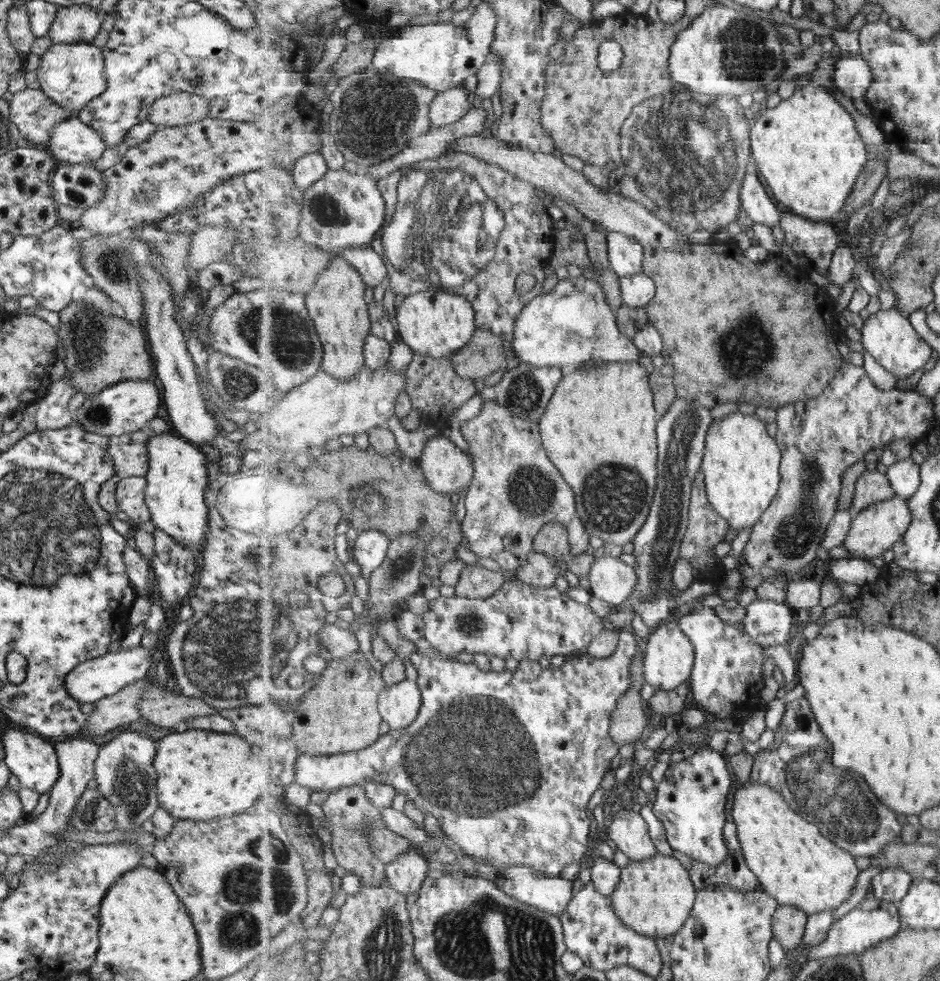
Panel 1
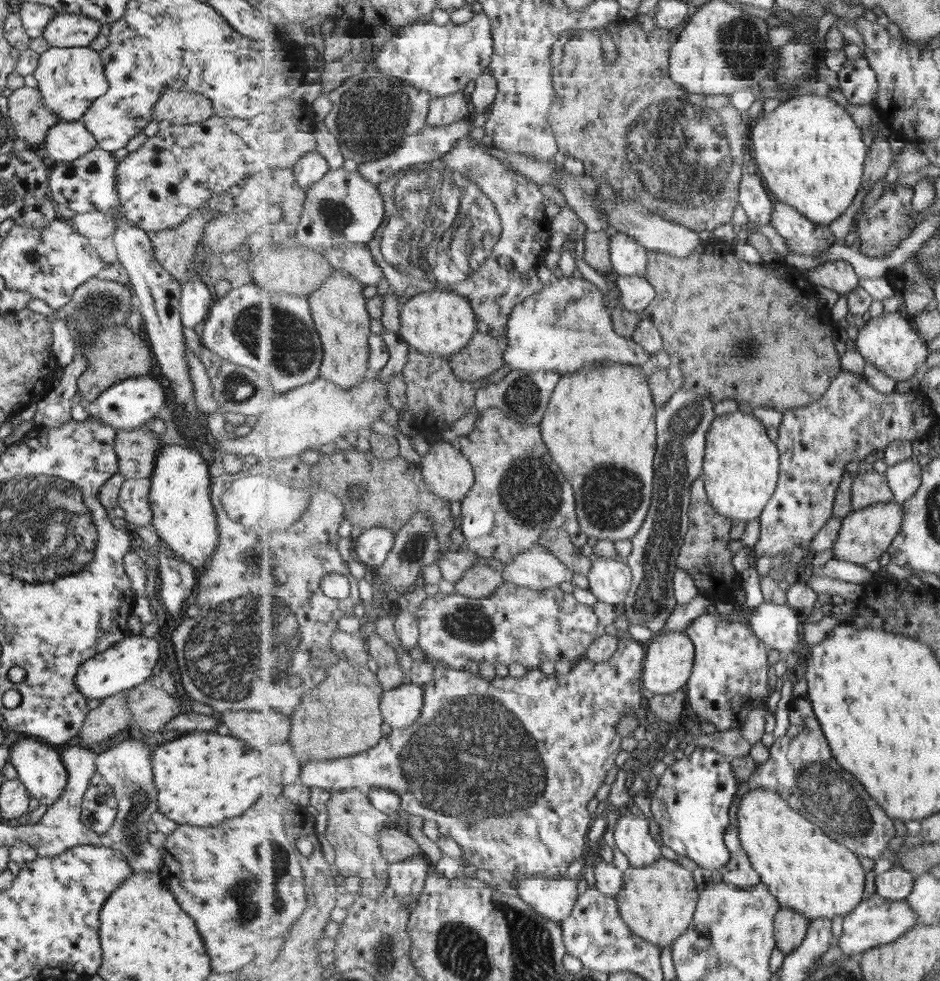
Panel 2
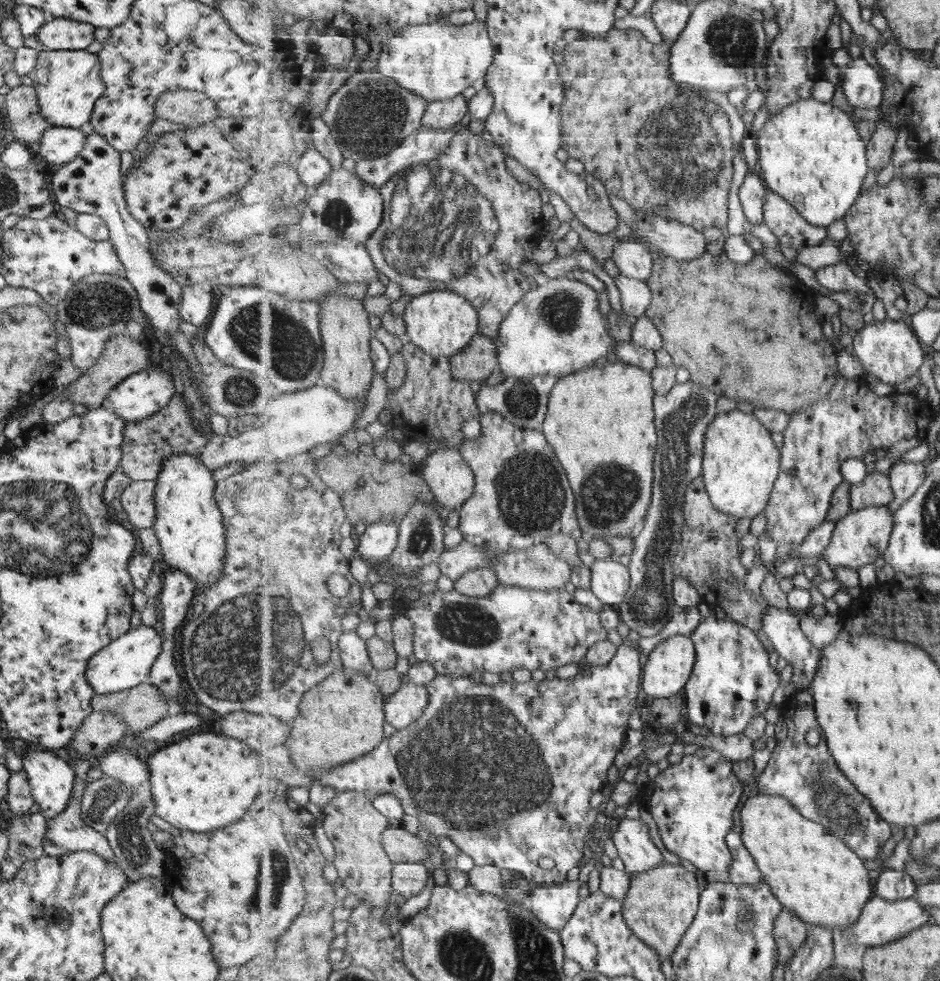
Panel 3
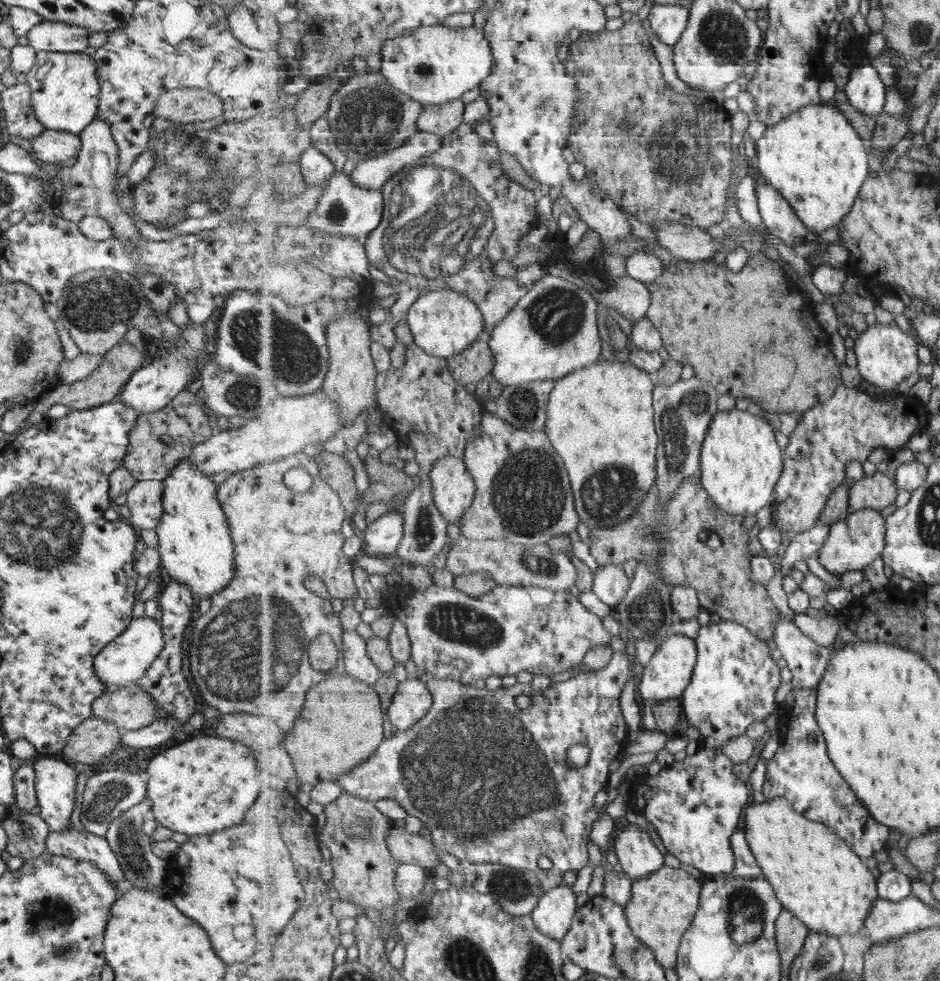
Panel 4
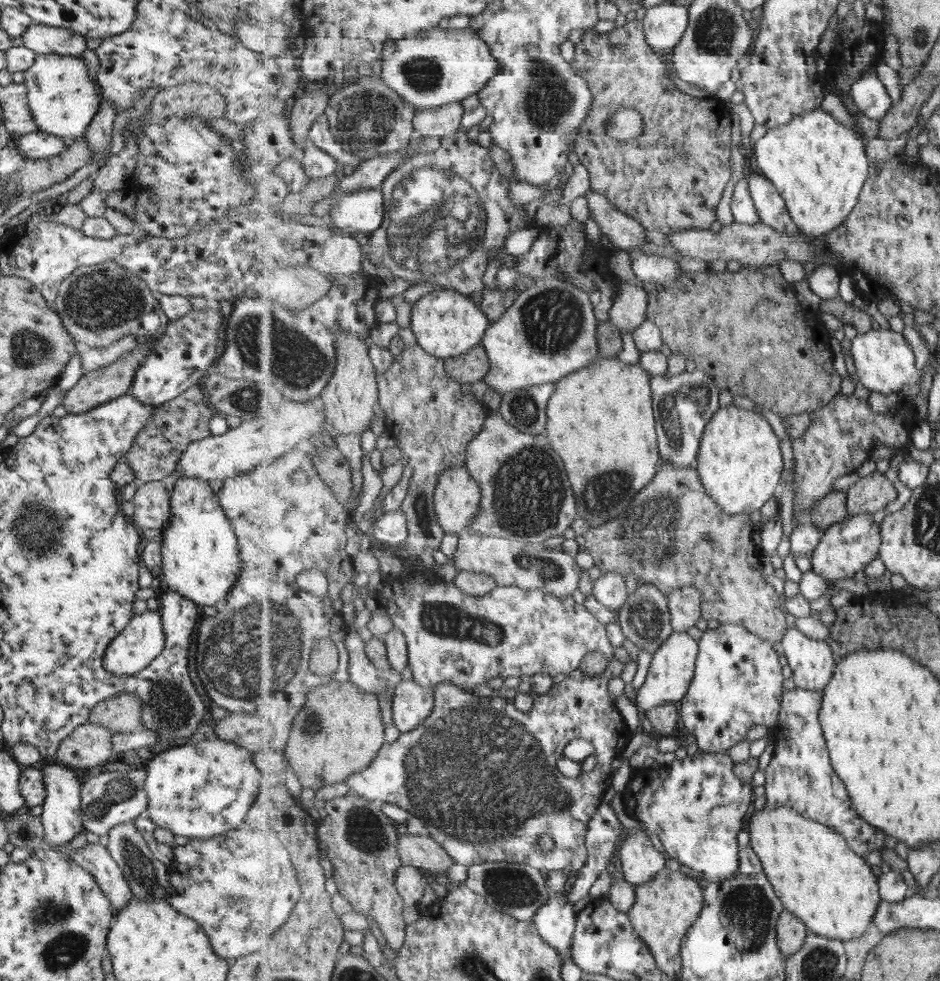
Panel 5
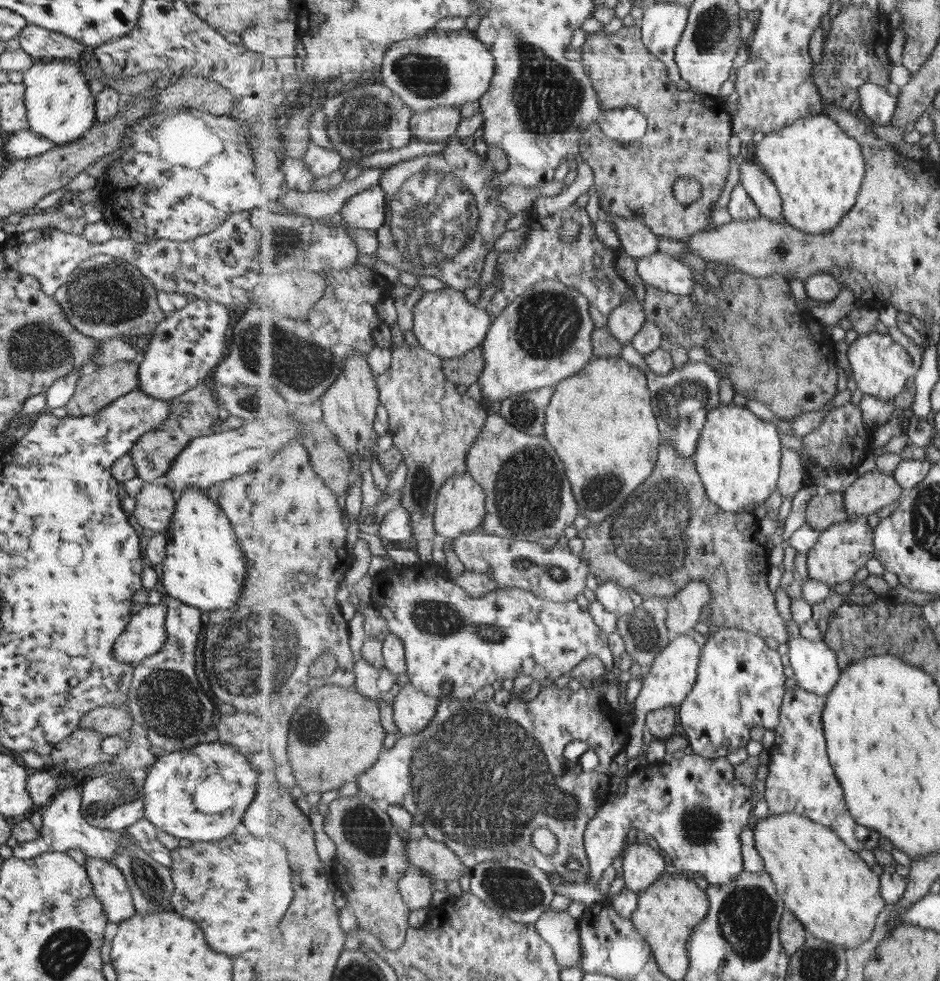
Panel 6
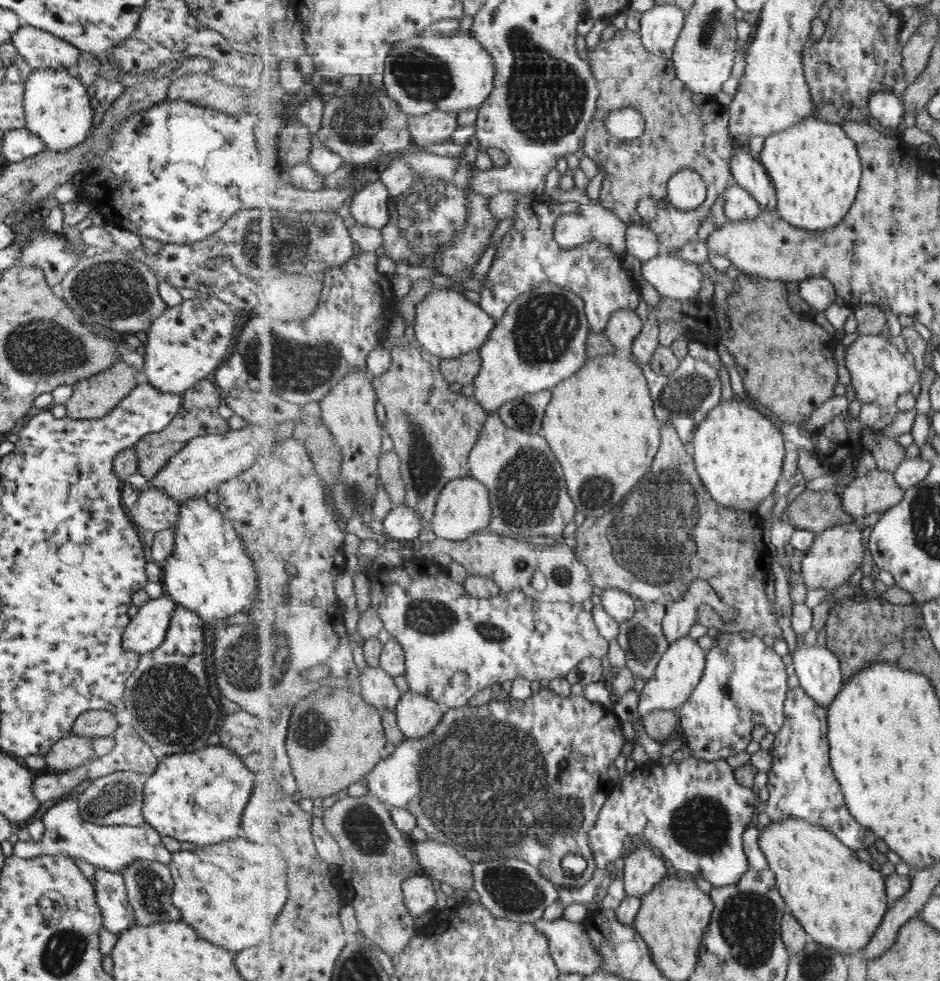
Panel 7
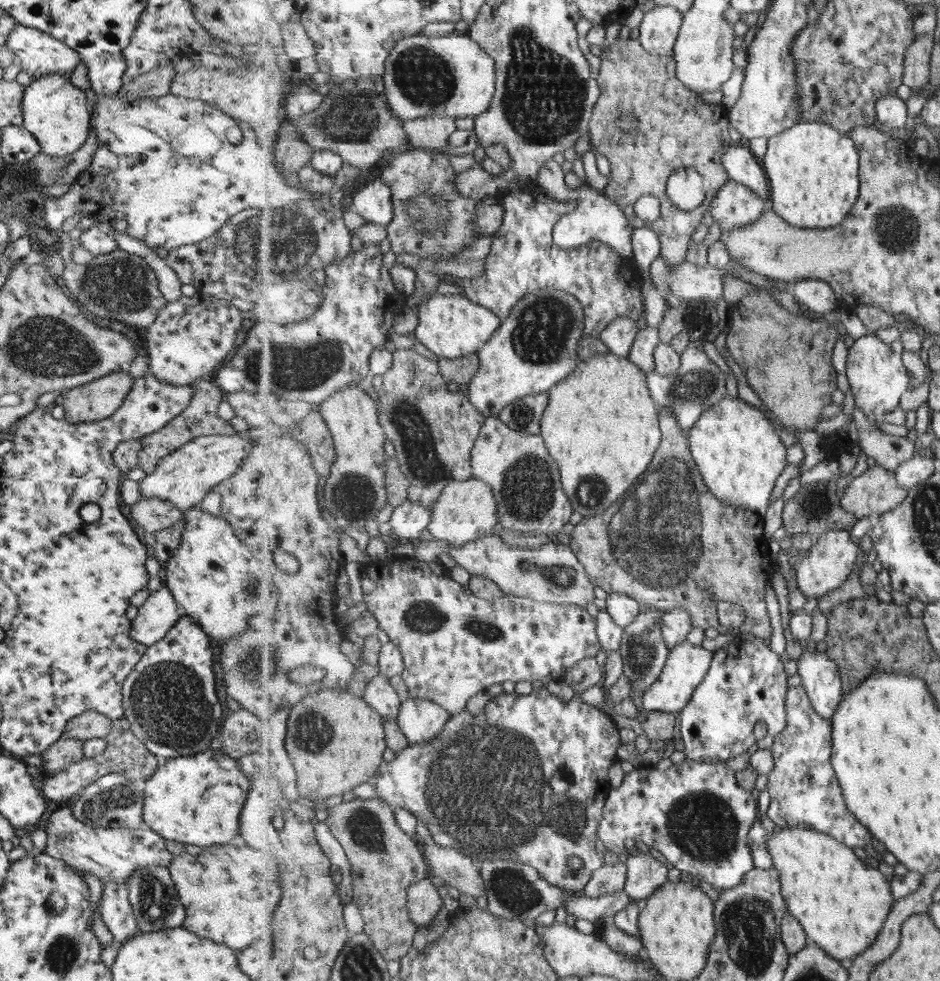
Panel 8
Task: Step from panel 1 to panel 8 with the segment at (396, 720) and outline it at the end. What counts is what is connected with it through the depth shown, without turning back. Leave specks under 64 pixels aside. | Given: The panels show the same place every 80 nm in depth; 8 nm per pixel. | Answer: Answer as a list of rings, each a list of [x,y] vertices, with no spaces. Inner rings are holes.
[[[409,696],[403,701],[398,724],[410,744],[434,740],[453,714],[436,702]]]

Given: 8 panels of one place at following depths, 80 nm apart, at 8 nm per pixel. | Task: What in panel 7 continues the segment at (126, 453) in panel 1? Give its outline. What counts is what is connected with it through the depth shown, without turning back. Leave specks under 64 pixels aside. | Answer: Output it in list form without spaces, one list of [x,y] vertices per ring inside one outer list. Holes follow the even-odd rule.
[[[204,379],[180,393],[181,404],[178,413],[160,431],[144,434],[134,444],[137,459],[136,472],[149,481],[171,456],[185,446],[188,440],[206,434],[223,434],[229,431],[235,423],[223,419],[217,413],[217,406],[222,399],[222,394],[218,387]]]

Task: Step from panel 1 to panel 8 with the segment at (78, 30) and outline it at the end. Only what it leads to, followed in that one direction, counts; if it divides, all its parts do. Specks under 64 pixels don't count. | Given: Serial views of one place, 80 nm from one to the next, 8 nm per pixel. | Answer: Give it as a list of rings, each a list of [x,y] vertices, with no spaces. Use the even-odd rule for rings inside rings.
[[[20,24],[13,25],[5,39],[5,46],[13,52],[15,61],[30,75],[31,79],[51,73],[68,75],[80,62],[79,55],[69,46],[65,46],[63,42],[59,42],[40,30]]]

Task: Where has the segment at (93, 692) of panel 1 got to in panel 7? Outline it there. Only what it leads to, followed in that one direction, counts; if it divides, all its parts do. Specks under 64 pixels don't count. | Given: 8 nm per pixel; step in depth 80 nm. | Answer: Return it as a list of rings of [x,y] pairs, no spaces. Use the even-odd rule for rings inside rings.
[[[164,592],[155,600],[148,600],[128,620],[121,636],[121,647],[141,656],[155,651],[163,642],[175,602]]]

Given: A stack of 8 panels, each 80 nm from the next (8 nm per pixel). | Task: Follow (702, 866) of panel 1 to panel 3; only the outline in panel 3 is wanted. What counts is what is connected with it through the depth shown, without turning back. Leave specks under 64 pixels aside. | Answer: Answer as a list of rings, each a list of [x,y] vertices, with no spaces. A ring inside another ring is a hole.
[[[742,833],[729,834],[729,848],[733,850],[733,866],[728,871],[697,870],[698,881],[703,889],[707,883],[757,884],[764,878],[756,860],[744,845]]]

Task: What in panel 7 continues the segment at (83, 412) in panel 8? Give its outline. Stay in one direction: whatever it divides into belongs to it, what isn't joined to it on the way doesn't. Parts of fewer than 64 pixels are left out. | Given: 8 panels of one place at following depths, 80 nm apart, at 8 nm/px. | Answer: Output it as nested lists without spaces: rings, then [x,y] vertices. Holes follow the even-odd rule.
[[[120,360],[113,362],[113,364],[102,370],[99,374],[83,378],[76,382],[72,387],[72,395],[64,402],[65,417],[71,420],[85,420],[98,419],[104,414],[107,414],[117,402],[121,400],[126,394],[140,380],[139,373],[129,365],[122,363]]]

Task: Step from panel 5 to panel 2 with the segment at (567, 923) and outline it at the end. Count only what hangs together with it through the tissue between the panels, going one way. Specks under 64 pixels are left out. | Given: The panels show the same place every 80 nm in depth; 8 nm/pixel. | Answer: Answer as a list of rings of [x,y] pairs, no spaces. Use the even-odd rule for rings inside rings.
[[[515,874],[514,893],[529,903],[539,914],[562,922],[575,908],[580,897],[575,878],[552,879],[545,875]]]

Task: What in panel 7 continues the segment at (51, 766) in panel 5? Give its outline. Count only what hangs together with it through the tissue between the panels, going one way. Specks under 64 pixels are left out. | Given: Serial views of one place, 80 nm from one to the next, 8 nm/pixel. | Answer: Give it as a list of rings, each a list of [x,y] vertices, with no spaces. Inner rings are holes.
[[[63,797],[42,814],[43,835],[40,840],[25,842],[13,839],[11,852],[16,858],[26,860],[35,856],[63,856],[75,862],[76,859],[92,864],[98,869],[121,873],[122,868],[135,860],[151,860],[166,865],[170,862],[170,852],[159,841],[159,834],[149,825],[101,826],[85,822],[78,815],[77,799]]]

